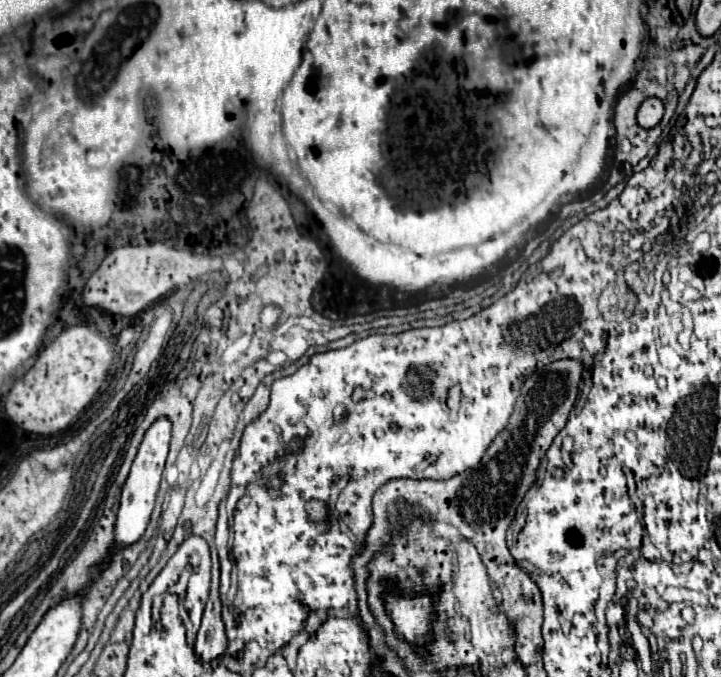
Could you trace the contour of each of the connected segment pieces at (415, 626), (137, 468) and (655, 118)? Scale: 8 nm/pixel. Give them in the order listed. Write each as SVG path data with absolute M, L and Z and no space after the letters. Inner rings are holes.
M389 596L387 610L395 622L397 634L421 644L431 626L431 598L427 596Z
M157 418L149 426L149 430L145 432L145 438L139 446L139 452L133 460L131 472L129 472L127 482L123 486L123 492L121 492L121 506L119 506L117 522L115 522L115 542L121 546L135 544L145 534L145 528L149 524L149 518L151 518L151 512L155 506L155 496L159 490L159 480L161 480L163 466L165 466L165 458L169 452L169 440L171 440L169 418Z
M647 98L641 106L639 106L639 112L637 112L637 124L641 128L653 128L661 122L663 118L663 102L659 98Z

